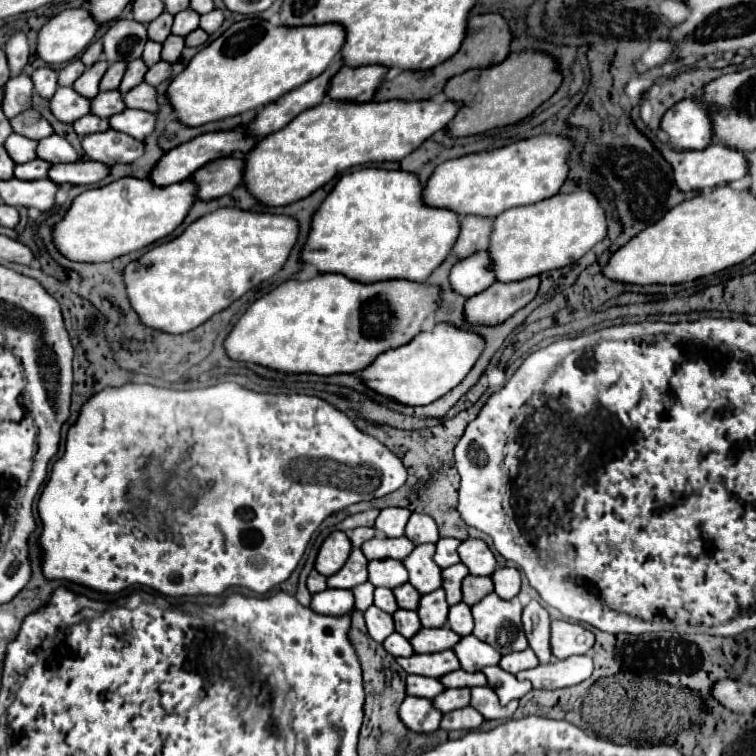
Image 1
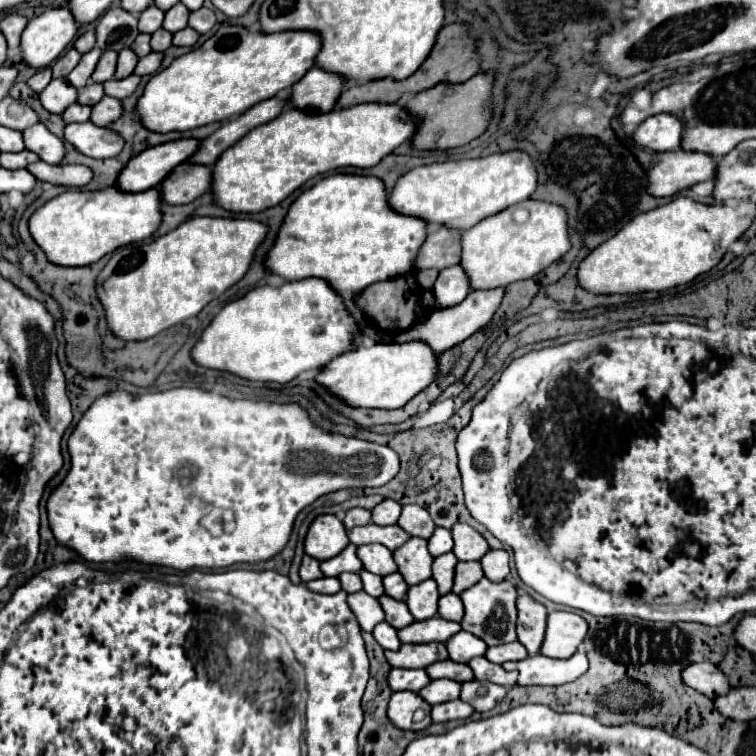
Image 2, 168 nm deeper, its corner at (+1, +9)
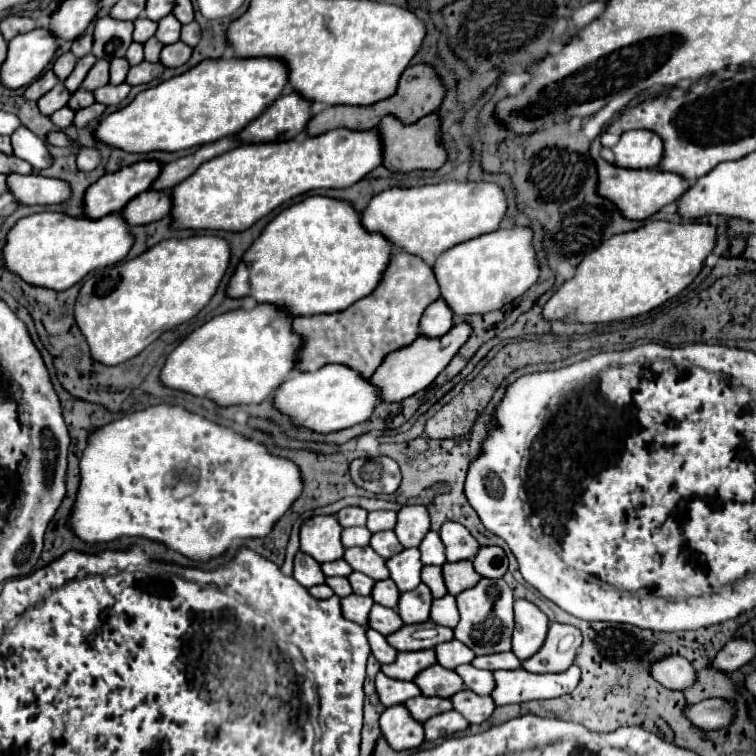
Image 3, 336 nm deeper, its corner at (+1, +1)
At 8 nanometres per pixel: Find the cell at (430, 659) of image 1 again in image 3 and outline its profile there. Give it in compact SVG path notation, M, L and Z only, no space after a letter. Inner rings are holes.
M417 650L417 652L399 652L397 660L393 664L381 666L381 672L395 680L413 680L421 670L435 664L435 652L433 650Z

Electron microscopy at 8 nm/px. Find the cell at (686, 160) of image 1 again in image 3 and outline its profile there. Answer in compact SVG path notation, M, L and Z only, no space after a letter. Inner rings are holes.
M595 140L591 144L589 156L595 160L597 166L597 194L605 196L607 200L613 200L613 204L621 208L621 214L625 214L627 220L647 220L665 204L675 202L687 190L687 182L677 174L661 170L627 170L605 162L599 156L599 150L595 148Z

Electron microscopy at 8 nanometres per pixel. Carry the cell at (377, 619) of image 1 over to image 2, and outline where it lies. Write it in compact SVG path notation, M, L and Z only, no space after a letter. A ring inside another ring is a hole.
M355 592L355 594L349 594L349 606L361 626L361 630L365 632L373 632L373 628L385 620L385 612L379 604L377 598L369 596L367 592Z

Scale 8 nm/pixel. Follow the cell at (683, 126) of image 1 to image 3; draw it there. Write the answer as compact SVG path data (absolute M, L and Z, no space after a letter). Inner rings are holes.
M631 130L621 134L619 142L611 146L615 154L613 164L619 168L657 168L663 152L661 138L649 130Z

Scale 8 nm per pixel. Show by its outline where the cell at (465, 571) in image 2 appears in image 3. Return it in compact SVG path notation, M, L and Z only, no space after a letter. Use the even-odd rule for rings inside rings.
M469 560L465 562L445 562L443 564L443 580L445 580L445 586L447 586L447 592L451 596L457 596L459 592L467 590L467 588L473 588L481 576L475 572L473 564Z

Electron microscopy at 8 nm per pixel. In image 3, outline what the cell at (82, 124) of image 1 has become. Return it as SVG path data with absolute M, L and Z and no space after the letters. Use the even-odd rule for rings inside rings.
M59 108L57 112L53 112L53 116L51 116L51 122L57 126L57 128L67 128L67 126L71 126L71 122L73 122L73 116L75 116L75 112L71 110L71 108Z

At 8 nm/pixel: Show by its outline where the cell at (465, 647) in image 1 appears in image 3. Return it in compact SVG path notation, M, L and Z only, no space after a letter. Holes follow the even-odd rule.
M449 640L449 642L437 644L435 656L437 656L437 664L441 664L447 670L455 670L459 664L469 664L475 658L475 654L459 640Z

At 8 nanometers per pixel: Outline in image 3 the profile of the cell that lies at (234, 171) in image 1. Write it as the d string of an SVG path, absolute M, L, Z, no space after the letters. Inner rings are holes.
M141 192L135 196L125 208L121 216L125 216L129 226L145 226L165 218L171 212L171 198L169 192Z

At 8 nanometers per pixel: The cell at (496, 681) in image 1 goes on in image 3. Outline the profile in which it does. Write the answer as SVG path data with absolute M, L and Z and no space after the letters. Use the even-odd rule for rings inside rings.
M463 664L463 666L457 666L455 672L463 678L465 688L473 690L475 694L485 696L485 694L489 694L489 692L493 690L493 686L495 686L493 674L491 674L489 670L479 670L479 668L471 666L471 664Z

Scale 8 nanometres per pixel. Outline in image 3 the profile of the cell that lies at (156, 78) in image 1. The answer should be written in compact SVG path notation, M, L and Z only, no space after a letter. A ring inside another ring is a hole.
M141 62L137 66L131 66L129 74L127 74L127 84L129 86L139 86L139 84L149 84L151 80L159 78L163 74L163 66L161 64L151 64L151 62Z

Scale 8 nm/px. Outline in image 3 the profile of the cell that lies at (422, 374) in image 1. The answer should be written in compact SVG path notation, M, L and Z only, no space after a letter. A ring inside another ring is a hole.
M329 364L317 372L297 374L281 384L273 394L273 406L285 414L293 426L305 428L317 434L337 432L355 424L365 422L373 408L379 404L379 390L367 380L361 378L347 366Z

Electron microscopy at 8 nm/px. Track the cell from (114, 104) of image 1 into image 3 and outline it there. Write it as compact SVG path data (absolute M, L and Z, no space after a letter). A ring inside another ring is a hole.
M79 88L77 92L73 92L71 94L71 100L69 100L69 108L73 108L73 110L79 110L79 108L85 108L85 106L91 106L95 102L95 98L93 98L93 92L87 92L87 90L83 90L83 88Z

